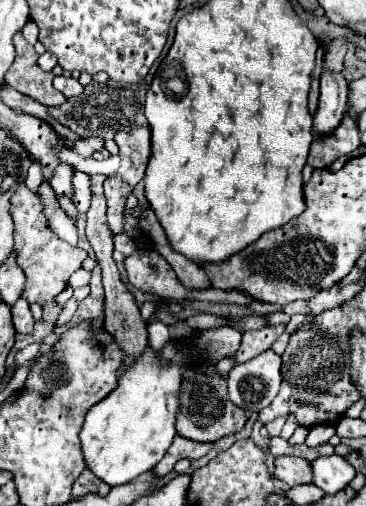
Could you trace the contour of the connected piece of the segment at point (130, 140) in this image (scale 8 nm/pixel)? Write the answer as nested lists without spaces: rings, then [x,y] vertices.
[[[139,126],[133,128],[131,132],[117,132],[115,134],[115,144],[119,146],[119,158],[121,158],[121,166],[115,174],[107,176],[103,188],[105,188],[105,198],[107,198],[107,222],[113,234],[123,232],[123,208],[125,208],[125,200],[127,196],[133,192],[133,188],[137,186],[137,182],[141,182],[147,162],[149,162],[149,146],[151,146],[151,132],[147,126]]]

